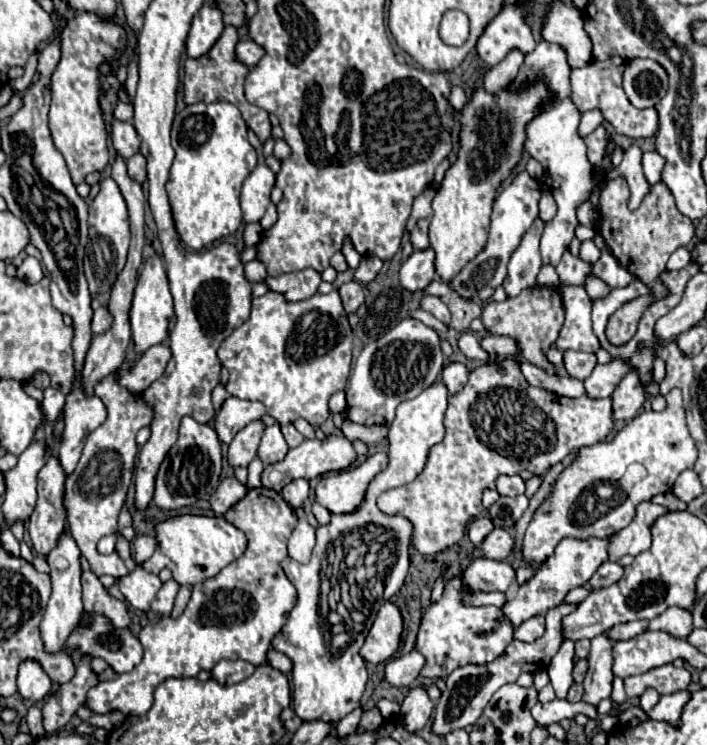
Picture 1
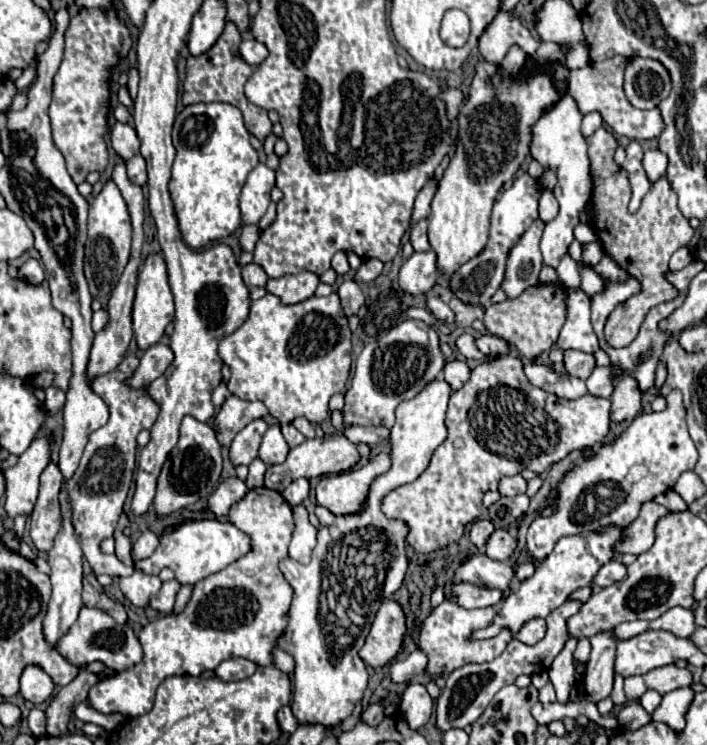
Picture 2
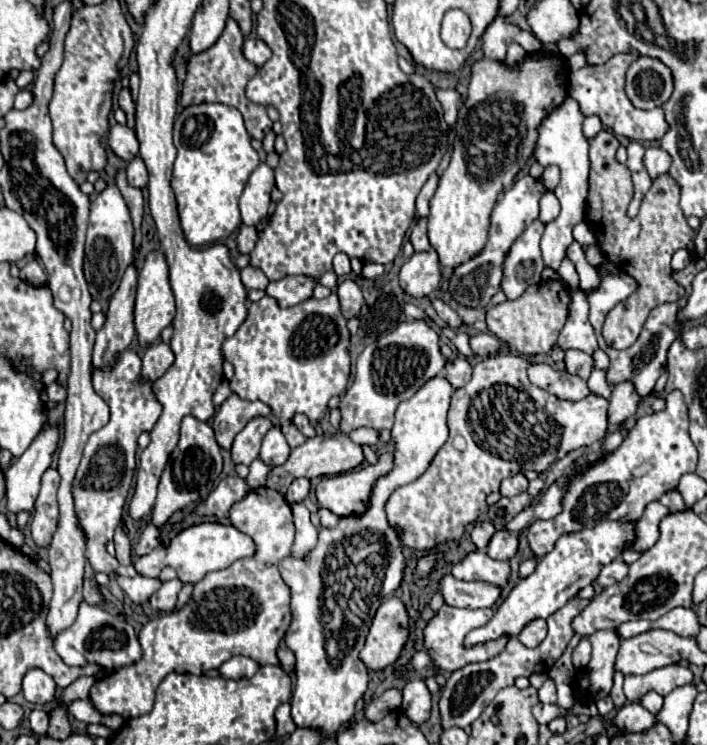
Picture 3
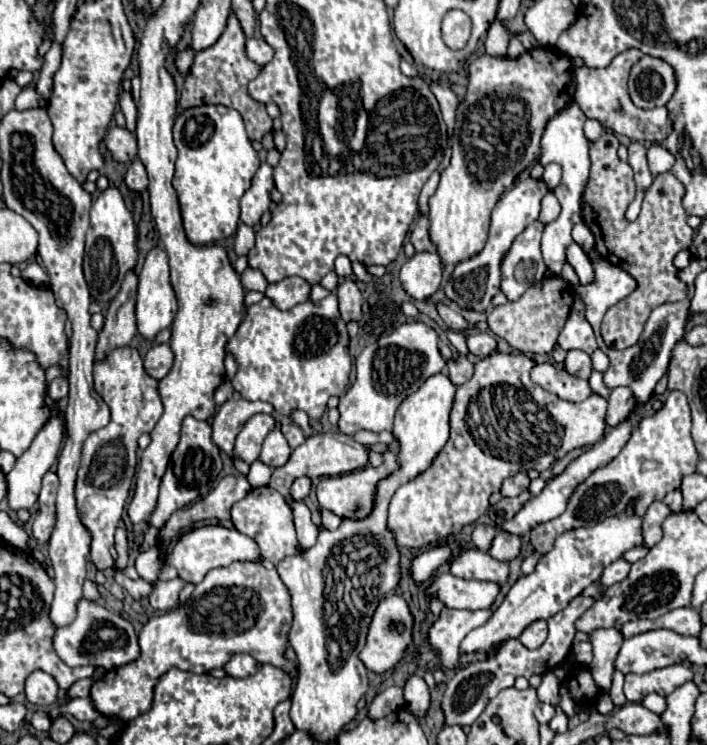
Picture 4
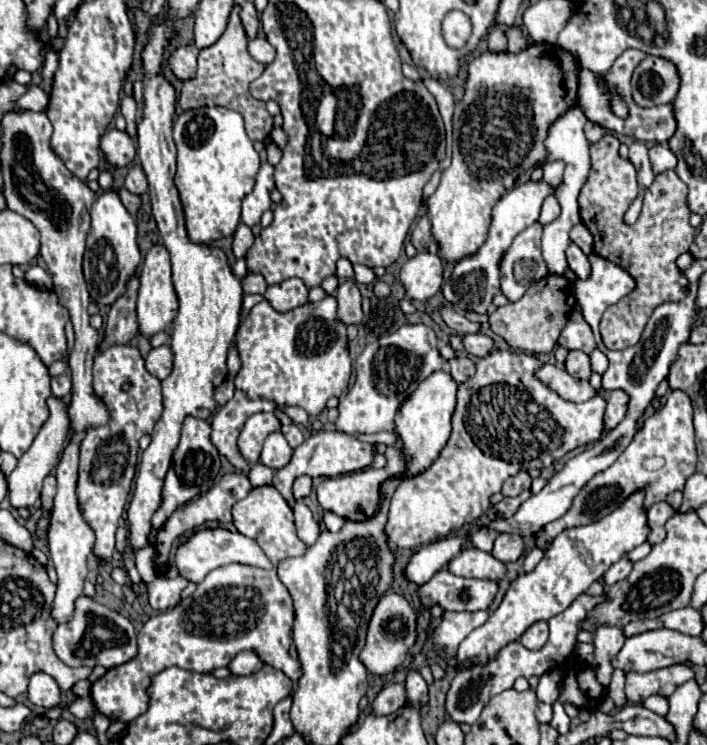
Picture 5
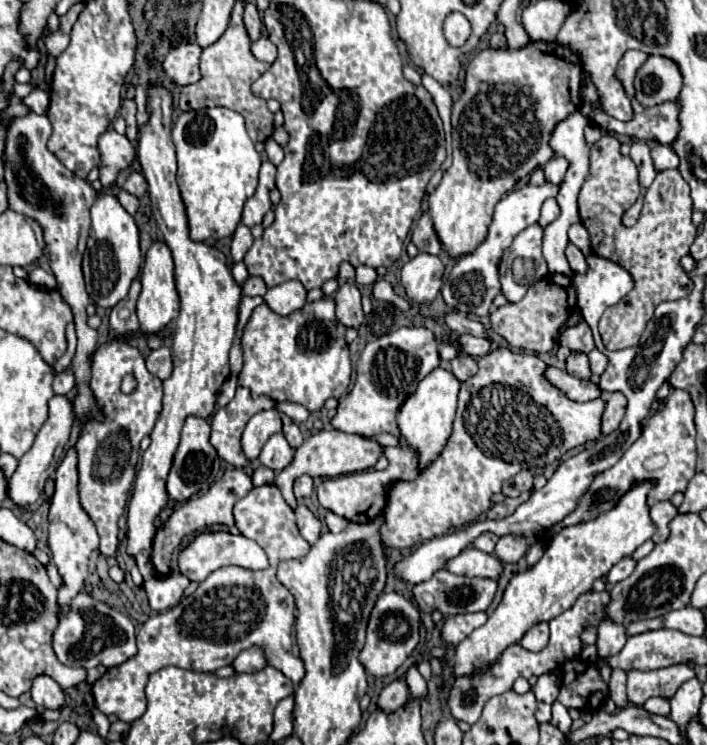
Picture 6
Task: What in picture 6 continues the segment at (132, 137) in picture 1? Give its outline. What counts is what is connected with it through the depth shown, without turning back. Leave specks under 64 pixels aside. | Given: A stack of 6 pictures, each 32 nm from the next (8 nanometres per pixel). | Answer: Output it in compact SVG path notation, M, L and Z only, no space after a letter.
M106 130L98 140L100 152L100 182L104 188L114 184L120 170L128 168L136 156L134 144L116 130Z

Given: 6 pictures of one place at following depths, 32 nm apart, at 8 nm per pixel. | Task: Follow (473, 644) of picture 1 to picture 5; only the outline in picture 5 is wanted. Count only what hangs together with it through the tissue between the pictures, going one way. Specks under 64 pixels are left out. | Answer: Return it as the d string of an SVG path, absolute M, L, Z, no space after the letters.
M444 612L440 626L434 630L434 642L440 646L448 658L448 664L454 664L458 644L478 626L488 620L488 612Z

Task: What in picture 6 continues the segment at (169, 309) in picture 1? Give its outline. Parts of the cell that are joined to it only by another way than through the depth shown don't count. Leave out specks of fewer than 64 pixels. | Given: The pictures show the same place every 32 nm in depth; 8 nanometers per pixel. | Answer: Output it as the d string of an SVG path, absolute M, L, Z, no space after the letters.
M162 240L152 242L150 250L146 252L140 282L142 282L142 294L138 298L140 330L146 334L154 334L154 332L160 332L162 328L166 328L172 320L176 320L178 312L180 312L180 298L178 298L176 280L174 280L174 260L172 260L172 252L166 246L166 242L162 242Z

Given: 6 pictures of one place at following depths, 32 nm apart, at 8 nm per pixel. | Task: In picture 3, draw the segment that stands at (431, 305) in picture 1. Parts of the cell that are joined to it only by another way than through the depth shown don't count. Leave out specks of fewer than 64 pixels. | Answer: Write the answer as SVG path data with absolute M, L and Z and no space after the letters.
M432 298L432 306L434 306L434 310L436 310L436 314L450 326L450 328L460 328L462 326L462 318L458 316L458 312L456 310L452 310L448 304L444 304L442 300L438 300L438 298Z

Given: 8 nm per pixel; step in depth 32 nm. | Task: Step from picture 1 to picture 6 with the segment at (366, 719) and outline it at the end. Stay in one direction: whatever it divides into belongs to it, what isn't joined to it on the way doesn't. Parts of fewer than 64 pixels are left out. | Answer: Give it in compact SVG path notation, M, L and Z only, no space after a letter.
M394 680L382 690L382 694L378 698L378 708L384 708L384 712L394 712L408 700L408 696L410 696L410 692L408 692L406 682Z

